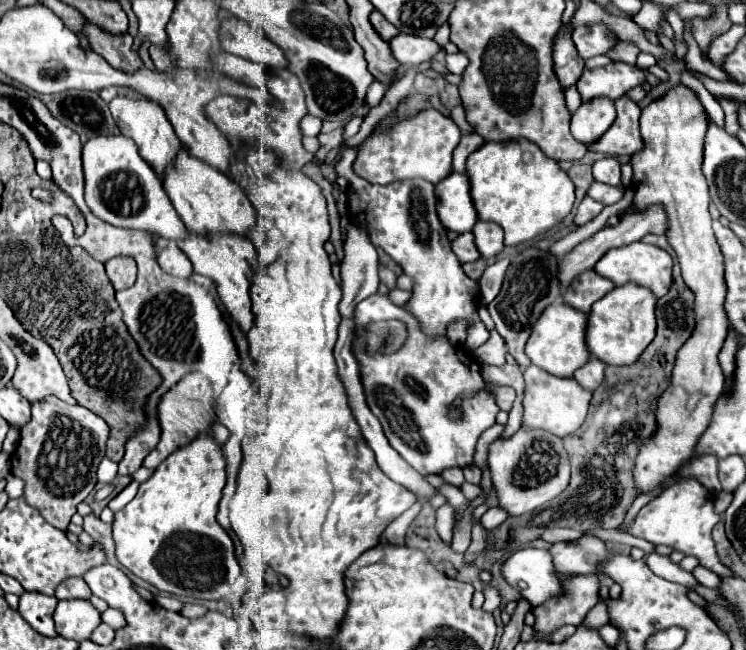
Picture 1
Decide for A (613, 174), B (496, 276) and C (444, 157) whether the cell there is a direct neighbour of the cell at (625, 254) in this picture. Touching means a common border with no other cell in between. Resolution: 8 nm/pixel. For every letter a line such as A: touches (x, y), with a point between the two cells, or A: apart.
A: apart
B: apart
C: apart

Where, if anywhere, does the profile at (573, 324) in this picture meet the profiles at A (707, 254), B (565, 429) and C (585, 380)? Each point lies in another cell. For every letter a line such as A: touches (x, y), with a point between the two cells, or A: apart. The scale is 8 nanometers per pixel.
A: apart
B: touches (550, 373)
C: touches (581, 366)

